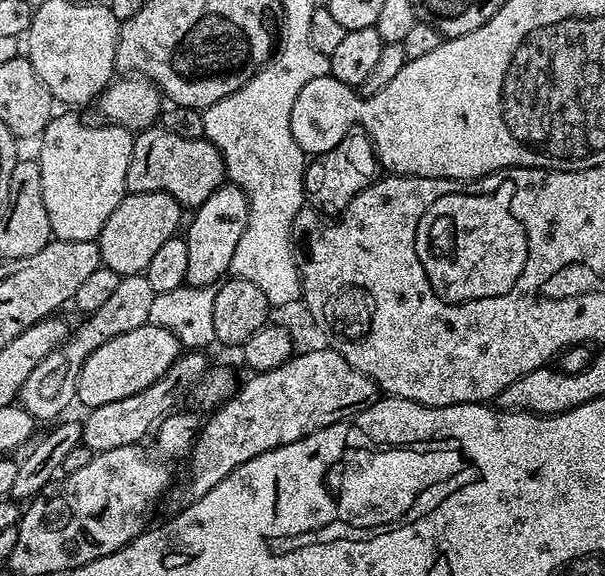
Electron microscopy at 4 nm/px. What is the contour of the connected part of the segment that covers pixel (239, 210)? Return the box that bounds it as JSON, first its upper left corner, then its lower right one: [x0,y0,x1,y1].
[184,182,248,287]

